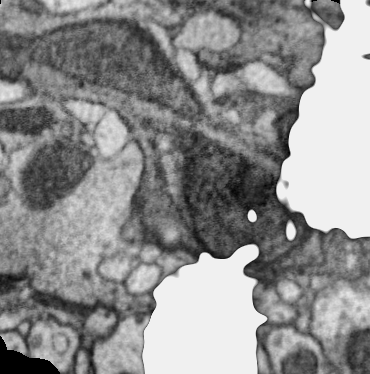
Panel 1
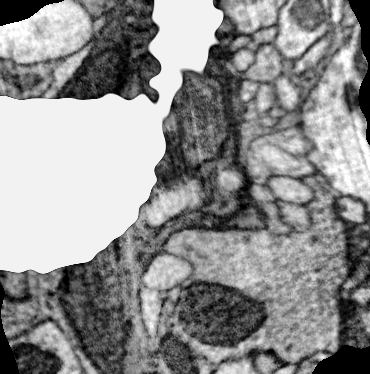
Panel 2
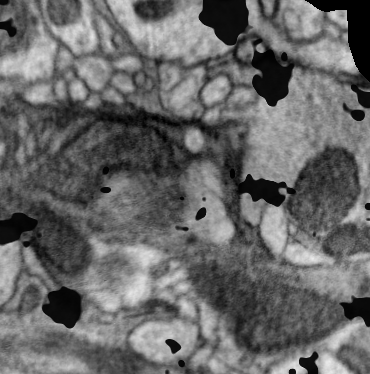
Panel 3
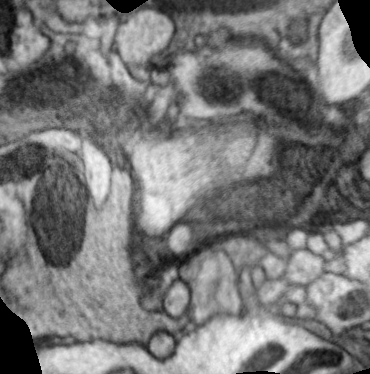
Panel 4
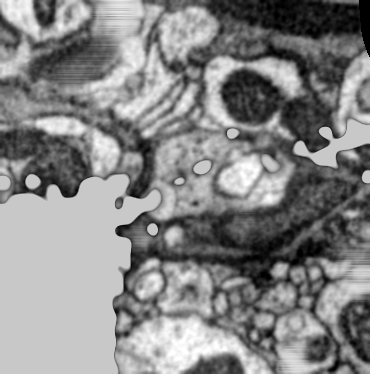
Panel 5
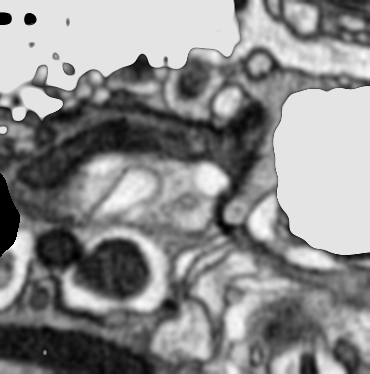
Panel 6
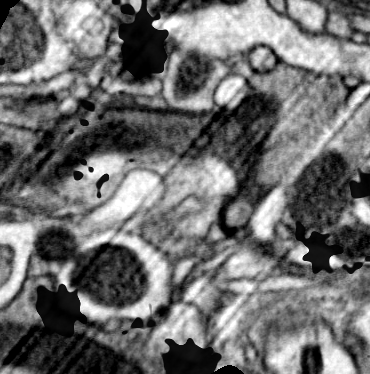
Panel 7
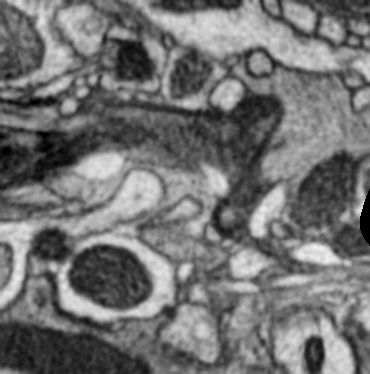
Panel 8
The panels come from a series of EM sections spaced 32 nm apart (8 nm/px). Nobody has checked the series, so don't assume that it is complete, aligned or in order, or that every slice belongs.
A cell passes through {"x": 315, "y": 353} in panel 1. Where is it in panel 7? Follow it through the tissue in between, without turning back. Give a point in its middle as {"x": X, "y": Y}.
{"x": 79, "y": 20}

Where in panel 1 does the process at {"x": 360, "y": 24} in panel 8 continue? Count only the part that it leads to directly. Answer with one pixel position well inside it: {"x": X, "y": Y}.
{"x": 11, "y": 343}

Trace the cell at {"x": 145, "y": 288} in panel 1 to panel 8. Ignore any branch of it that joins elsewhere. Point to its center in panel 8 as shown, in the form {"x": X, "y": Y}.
{"x": 228, "y": 95}

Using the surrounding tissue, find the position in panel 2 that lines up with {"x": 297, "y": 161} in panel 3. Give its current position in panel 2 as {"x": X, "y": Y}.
{"x": 244, "y": 281}

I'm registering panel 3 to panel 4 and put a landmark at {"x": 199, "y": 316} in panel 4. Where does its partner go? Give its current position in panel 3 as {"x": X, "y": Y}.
{"x": 201, "y": 70}

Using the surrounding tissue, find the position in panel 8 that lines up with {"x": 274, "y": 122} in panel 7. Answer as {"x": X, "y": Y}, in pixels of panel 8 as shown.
{"x": 275, "y": 124}

